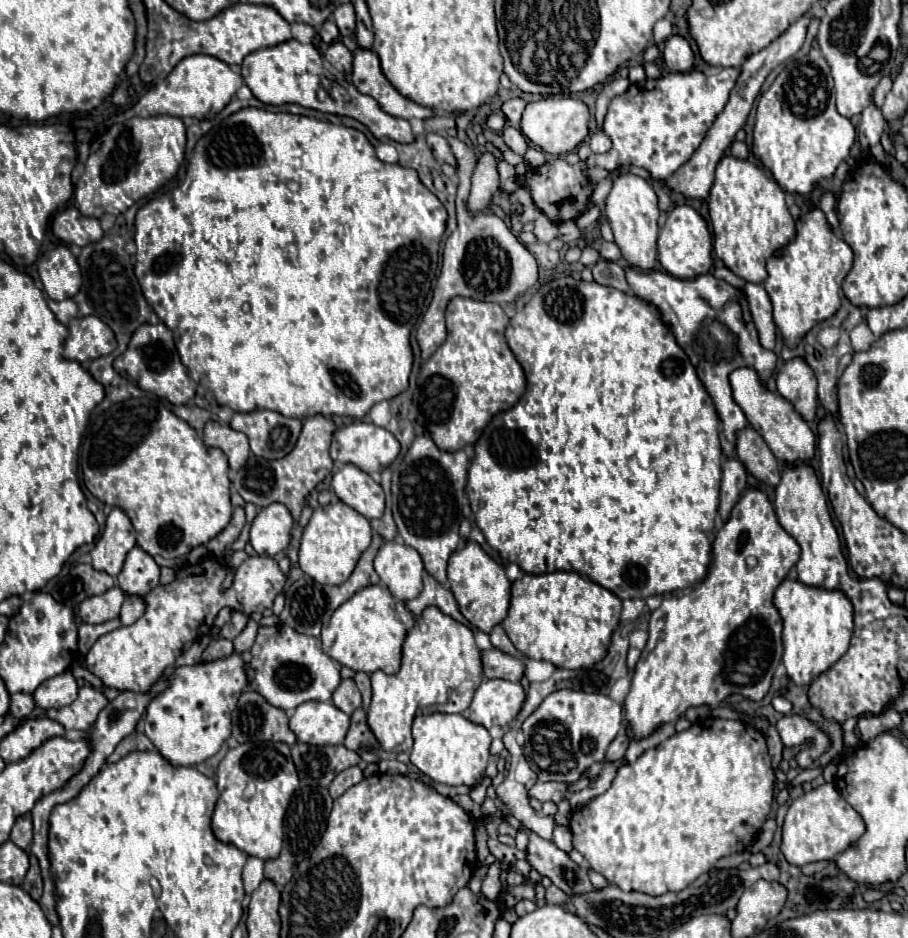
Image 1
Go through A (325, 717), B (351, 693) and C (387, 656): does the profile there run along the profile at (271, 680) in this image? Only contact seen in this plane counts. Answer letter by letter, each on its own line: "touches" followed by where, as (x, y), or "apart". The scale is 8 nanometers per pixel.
A: touches (310, 700)
B: touches (336, 689)
C: touches (328, 654)

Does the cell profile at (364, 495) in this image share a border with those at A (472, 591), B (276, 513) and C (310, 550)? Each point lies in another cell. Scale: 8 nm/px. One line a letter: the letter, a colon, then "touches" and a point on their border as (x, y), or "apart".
A: apart
B: apart
C: touches (354, 509)

